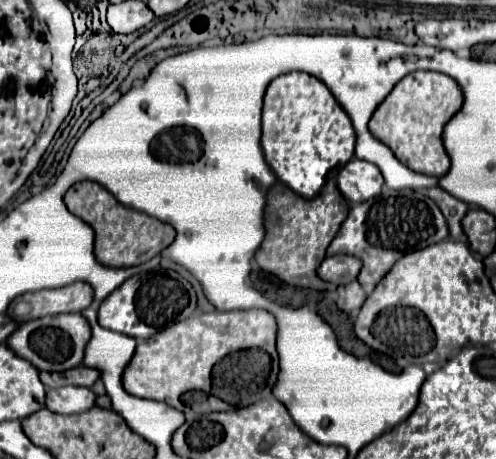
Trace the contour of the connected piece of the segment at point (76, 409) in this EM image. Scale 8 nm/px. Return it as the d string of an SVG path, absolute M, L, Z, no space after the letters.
M48 388L46 408L56 414L80 414L96 404L96 394L92 388Z

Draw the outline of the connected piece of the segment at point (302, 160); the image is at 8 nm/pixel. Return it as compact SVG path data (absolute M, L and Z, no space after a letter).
M290 72L268 84L262 114L264 158L276 178L296 194L304 198L318 196L328 172L344 166L354 156L354 148L356 130L348 114L318 78L304 72Z

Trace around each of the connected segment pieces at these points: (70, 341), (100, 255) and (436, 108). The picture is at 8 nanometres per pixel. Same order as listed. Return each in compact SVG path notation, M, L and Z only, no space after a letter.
M56 314L44 316L38 320L28 320L18 326L18 330L6 340L8 348L14 350L20 358L26 358L38 370L62 372L76 368L84 360L84 348L90 340L90 324L82 314Z
M76 182L70 186L70 190L64 196L64 204L72 214L82 218L86 224L92 226L96 234L96 246L94 254L100 264L104 266L138 266L148 260L152 260L156 254L160 254L164 248L168 248L176 232L170 224L160 222L148 214L142 214L138 210L122 206L106 188L92 186L96 182Z
M412 72L404 76L370 120L370 132L388 144L394 156L408 168L442 178L450 168L450 158L442 144L444 126L462 108L464 94L458 82L440 72Z

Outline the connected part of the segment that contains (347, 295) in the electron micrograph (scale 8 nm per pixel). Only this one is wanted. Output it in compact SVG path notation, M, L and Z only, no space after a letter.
M350 282L344 286L338 286L338 308L344 312L360 310L366 300L366 292L358 282Z

